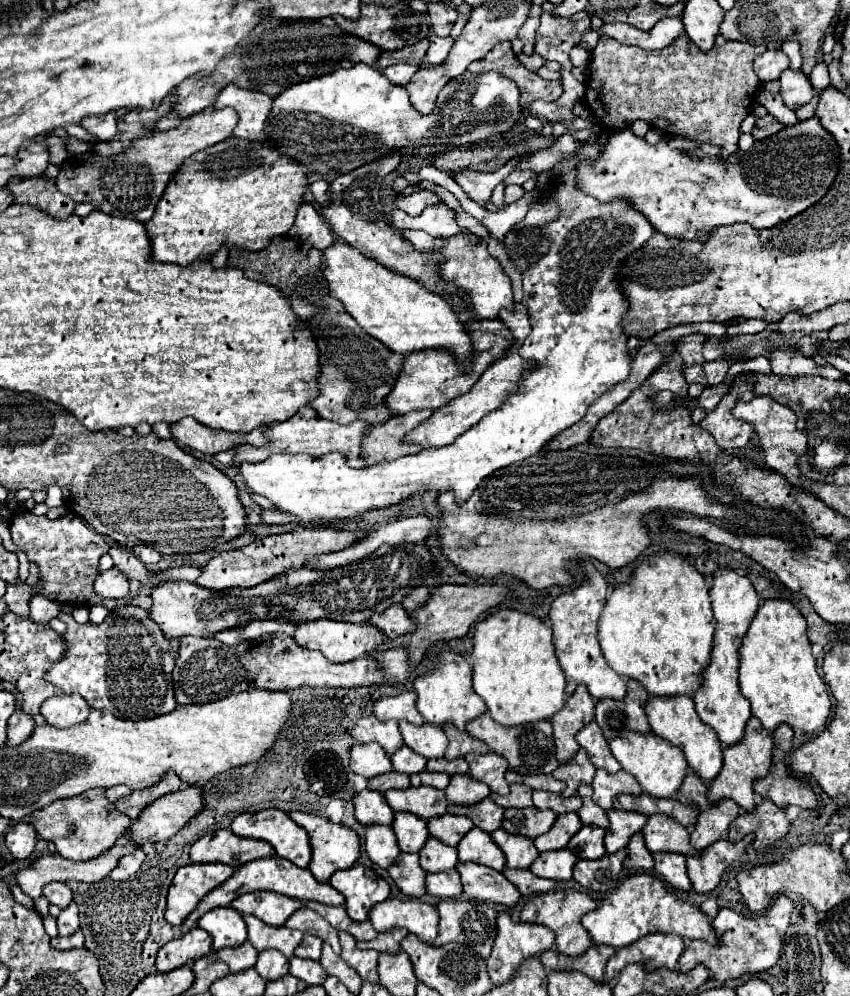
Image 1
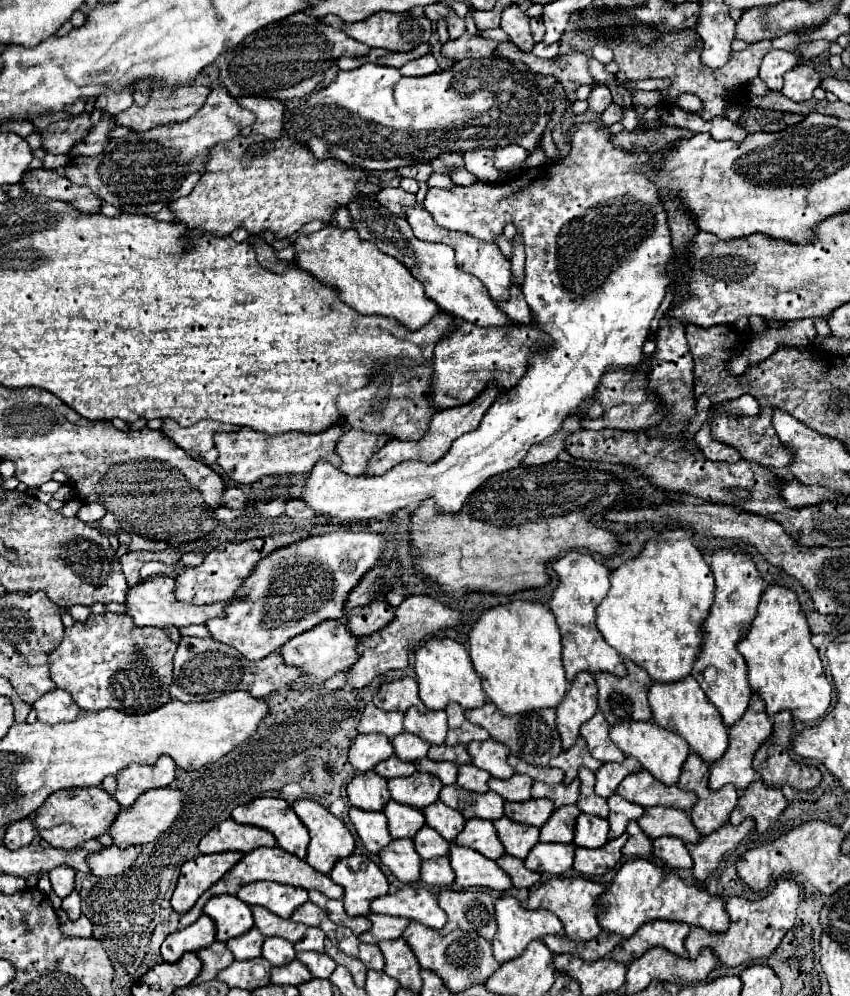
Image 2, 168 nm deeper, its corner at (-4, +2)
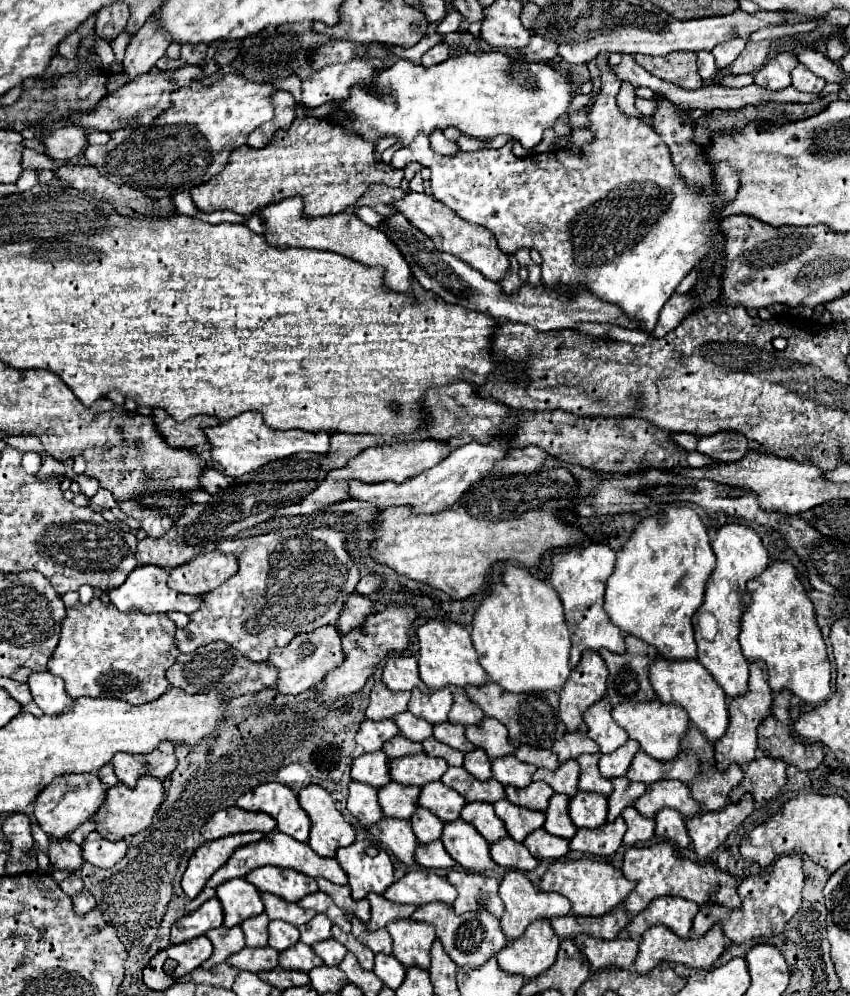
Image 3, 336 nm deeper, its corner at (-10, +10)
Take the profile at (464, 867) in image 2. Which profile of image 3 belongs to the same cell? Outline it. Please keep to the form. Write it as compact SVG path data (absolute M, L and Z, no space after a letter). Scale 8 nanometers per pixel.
M462 818L446 822L442 832L442 844L448 854L466 870L482 872L494 868L494 860L490 858L488 842Z

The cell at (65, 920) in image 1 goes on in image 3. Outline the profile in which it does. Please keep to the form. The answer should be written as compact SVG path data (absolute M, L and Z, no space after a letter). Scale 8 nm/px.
M72 874L72 876L68 876L68 878L64 878L64 880L60 882L60 888L62 888L68 896L74 896L74 894L78 894L78 892L84 888L84 882L82 882L82 878L80 878L78 874Z

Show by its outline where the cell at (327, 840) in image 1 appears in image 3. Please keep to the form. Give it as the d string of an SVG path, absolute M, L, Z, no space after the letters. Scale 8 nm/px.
M308 784L298 792L298 802L312 820L308 844L320 856L336 856L336 850L354 842L354 828L336 810L328 790Z

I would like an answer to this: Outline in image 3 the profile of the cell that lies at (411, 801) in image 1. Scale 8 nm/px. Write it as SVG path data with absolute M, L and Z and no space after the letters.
M426 752L402 756L390 762L392 780L406 786L424 786L426 782L440 780L448 770L448 764L442 758L428 756Z

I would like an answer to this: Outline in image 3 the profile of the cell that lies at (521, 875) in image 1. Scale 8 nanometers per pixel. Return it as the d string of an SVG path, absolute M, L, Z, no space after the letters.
M506 836L490 844L490 856L498 866L504 868L516 868L516 870L534 870L538 866L538 860L528 852L528 848L520 842L514 842L514 838Z

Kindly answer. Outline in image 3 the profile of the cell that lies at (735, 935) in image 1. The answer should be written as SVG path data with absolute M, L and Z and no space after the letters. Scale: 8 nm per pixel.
M798 854L782 856L776 860L772 872L748 876L738 886L738 894L742 898L740 908L732 910L732 908L716 904L716 902L702 904L694 918L694 926L692 926L694 936L702 936L714 924L722 924L724 934L736 944L742 944L744 940L758 938L758 936L776 936L784 930L786 922L798 912L798 908L802 904L802 886L804 886L804 872L802 872L800 856Z

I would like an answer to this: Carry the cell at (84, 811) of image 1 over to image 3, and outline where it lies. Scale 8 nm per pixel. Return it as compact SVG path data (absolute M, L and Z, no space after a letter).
M62 774L54 778L46 786L46 790L42 790L42 794L38 794L38 798L34 800L34 818L48 836L64 838L74 828L92 818L96 806L104 802L104 796L106 788L96 774Z

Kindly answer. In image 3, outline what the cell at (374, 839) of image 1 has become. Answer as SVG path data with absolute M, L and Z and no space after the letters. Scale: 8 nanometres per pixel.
M350 780L348 784L348 804L346 808L350 810L352 816L356 816L360 820L360 824L364 828L368 828L370 824L378 822L384 818L382 808L378 806L378 796L376 796L376 788L366 786L362 782Z

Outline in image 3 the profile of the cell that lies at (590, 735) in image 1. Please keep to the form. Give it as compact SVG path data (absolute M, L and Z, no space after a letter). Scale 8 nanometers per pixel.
M602 698L600 702L592 704L584 712L584 722L588 726L588 736L600 746L600 752L612 752L620 748L626 740L628 734L624 728L620 728L614 718L612 718L612 704L608 698Z

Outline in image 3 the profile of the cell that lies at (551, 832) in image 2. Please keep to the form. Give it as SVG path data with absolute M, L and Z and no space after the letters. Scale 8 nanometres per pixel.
M554 794L546 808L546 814L544 814L546 822L542 826L548 834L566 838L566 840L570 840L576 834L576 826L574 822L570 822L570 816L568 816L568 800L570 798L566 794Z

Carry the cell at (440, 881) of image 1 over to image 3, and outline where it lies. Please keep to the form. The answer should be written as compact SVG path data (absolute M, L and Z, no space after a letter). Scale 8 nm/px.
M434 840L428 844L418 844L414 860L422 868L454 868L456 866L454 858L446 852L446 848L442 846L440 840Z

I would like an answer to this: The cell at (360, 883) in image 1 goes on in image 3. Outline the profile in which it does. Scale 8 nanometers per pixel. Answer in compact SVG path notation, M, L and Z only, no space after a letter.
M354 842L336 852L340 866L348 874L348 884L356 900L366 898L370 892L382 894L394 882L394 866L388 852L380 850L380 854L372 858L364 848L364 842Z

